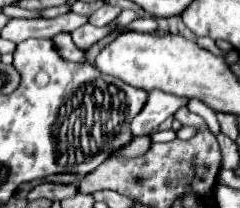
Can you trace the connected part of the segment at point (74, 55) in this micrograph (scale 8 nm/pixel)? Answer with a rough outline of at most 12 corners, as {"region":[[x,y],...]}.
{"region":[[68,33],[54,37],[66,61],[86,63],[86,51],[78,49]]}

